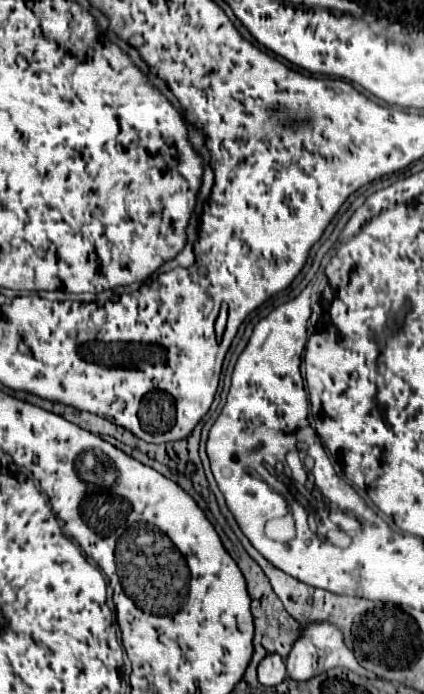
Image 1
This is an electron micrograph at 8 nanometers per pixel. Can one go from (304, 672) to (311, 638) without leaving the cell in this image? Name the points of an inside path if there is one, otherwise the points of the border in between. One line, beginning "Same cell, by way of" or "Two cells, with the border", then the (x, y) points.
Same cell, by way of (304, 655)

